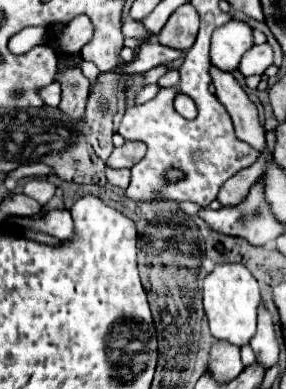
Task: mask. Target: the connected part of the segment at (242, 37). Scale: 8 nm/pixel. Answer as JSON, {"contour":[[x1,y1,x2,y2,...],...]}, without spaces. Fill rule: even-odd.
{"contour":[[230,20,214,30,210,60,216,68,232,72,238,68,240,58,254,46,252,28,242,20]]}

